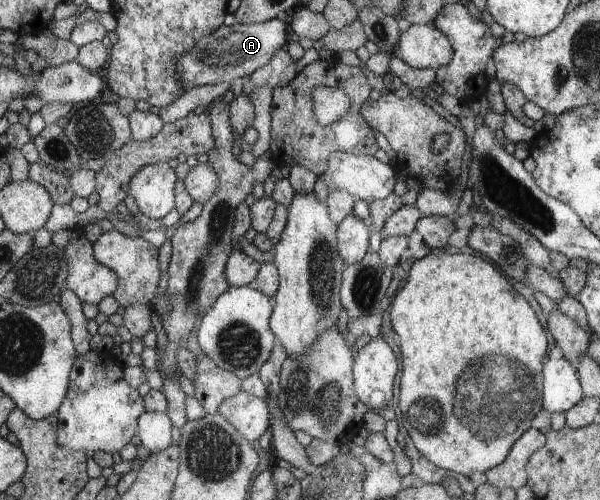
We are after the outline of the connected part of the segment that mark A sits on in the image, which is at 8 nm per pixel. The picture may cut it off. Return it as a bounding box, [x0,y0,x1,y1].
[174,18,287,86]

